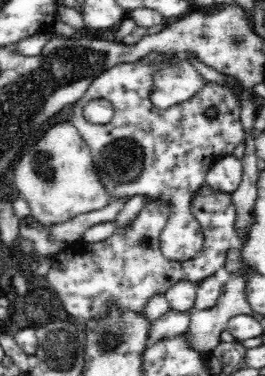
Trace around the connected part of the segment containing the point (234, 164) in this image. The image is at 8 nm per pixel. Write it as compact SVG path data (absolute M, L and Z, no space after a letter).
M227 155L219 157L205 173L206 184L225 194L233 194L242 181L243 166L241 159Z

